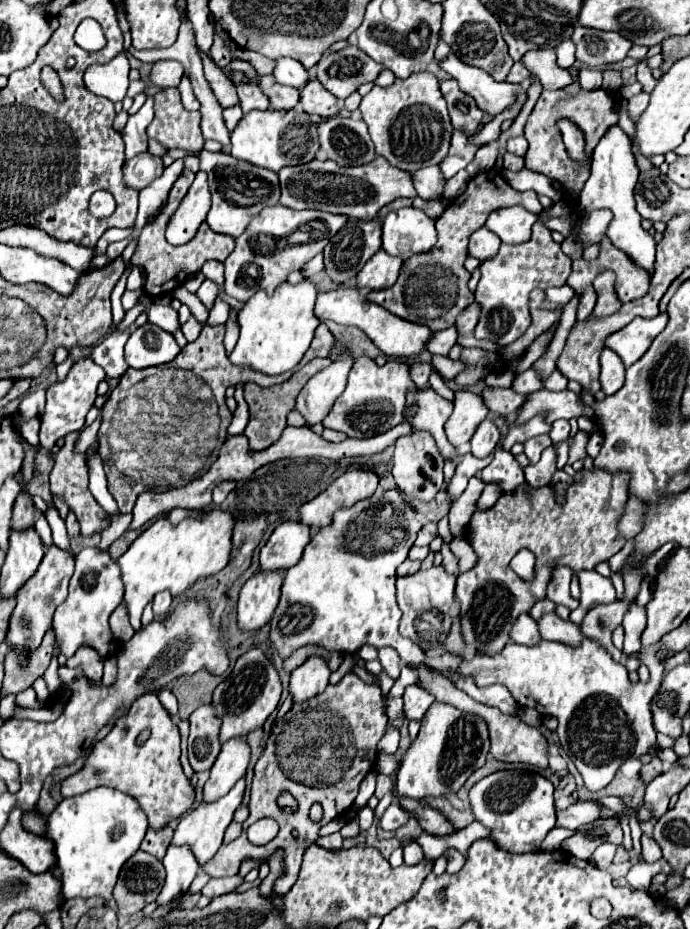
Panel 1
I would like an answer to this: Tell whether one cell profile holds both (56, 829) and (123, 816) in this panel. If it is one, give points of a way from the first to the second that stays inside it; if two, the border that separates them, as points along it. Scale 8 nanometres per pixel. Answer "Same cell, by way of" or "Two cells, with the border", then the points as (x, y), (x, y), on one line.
Same cell, by way of (116, 815)

